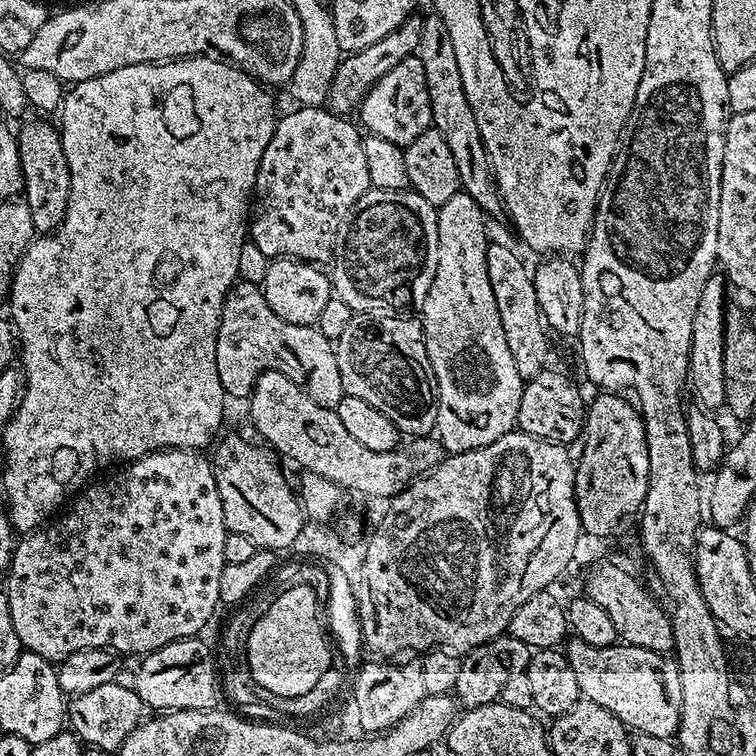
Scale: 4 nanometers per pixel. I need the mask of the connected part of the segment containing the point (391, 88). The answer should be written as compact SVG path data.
M417 55L408 56L394 66L378 83L373 84L358 105L359 123L371 135L391 144L406 146L427 128L433 127L430 94L427 92L426 74Z

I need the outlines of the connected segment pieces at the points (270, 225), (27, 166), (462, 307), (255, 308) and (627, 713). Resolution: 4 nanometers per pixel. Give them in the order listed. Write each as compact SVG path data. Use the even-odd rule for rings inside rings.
M296 106L293 109L293 112L277 119L276 128L272 131L256 171L254 199L250 204L250 240L269 258L291 258L319 265L320 260L333 259L338 237L349 219L352 207L372 187L370 169L366 166L361 129L348 121L351 119L324 106Z
M36 118L40 120L19 121L20 132L15 133L18 154L20 155L20 165L24 175L23 199L28 205L28 212L32 216L32 227L37 233L47 234L56 231L59 224L64 221L66 206L68 205L68 195L70 194L70 166L66 166L66 150L62 150L62 138L60 129L51 119Z
M458 191L454 198L439 205L438 218L438 266L430 294L422 309L426 354L436 375L436 391L440 394L435 435L445 453L453 454L474 450L494 442L516 428L518 402L524 389L523 378L518 374L514 354L506 346L506 334L498 318L498 306L494 302L494 290L490 288L486 254L490 237L484 229L486 213L466 191Z
M245 280L233 284L220 308L220 325L214 329L216 338L216 365L218 378L224 387L225 397L241 402L247 401L256 385L256 378L264 369L272 370L278 365L279 371L285 372L295 384L302 385L304 392L315 404L325 405L333 410L345 396L342 386L342 374L338 370L338 358L334 351L333 341L327 340L311 324L291 324L274 314L264 297L261 285L251 284Z
M575 638L567 641L566 655L574 675L578 678L580 695L583 699L610 710L610 714L617 716L623 724L637 733L645 732L654 738L667 740L672 740L679 733L682 714L682 674L679 664L671 655L623 642L599 648Z

